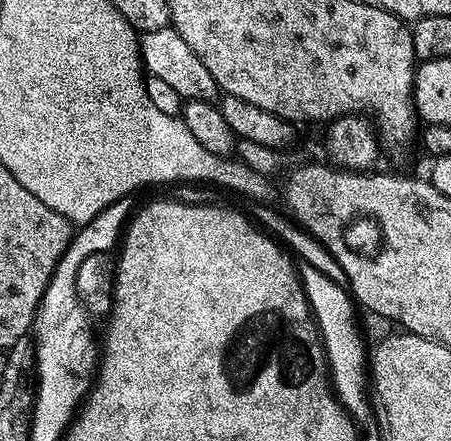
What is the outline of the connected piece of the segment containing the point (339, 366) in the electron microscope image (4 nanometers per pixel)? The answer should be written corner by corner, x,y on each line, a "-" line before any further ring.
300,260
296,266
296,274
303,287
306,299
310,303
315,323
319,327
319,334
322,337
327,357
329,381
332,390
348,415
355,422
362,423
362,421
370,417
371,407
373,411
373,403
369,398
368,391
367,352
365,353
365,347
357,329
355,321
356,308
352,296
346,288
331,281
330,277
303,260

